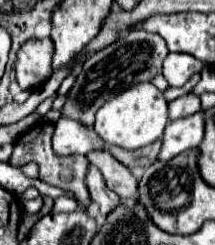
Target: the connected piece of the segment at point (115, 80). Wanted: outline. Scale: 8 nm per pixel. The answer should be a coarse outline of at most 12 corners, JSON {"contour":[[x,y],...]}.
{"contour":[[131,30],[85,60],[61,116],[91,128],[103,102],[161,74],[159,34]]}

